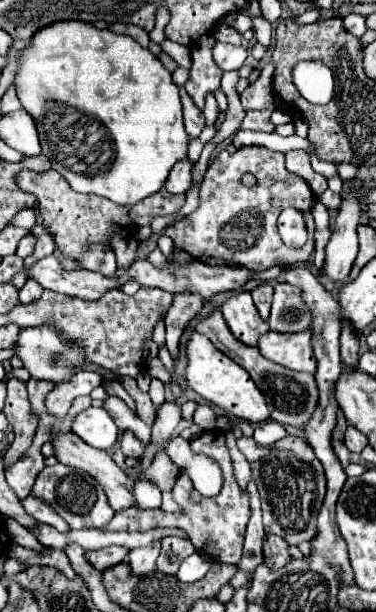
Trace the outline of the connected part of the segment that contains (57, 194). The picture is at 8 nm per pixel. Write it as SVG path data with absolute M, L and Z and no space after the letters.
M22 169L16 175L16 183L22 191L38 197L40 221L44 225L48 225L50 231L56 235L56 245L58 245L60 253L70 259L80 259L80 255L84 255L88 251L88 247L96 245L96 243L110 247L112 233L118 233L124 239L132 239L132 235L138 229L136 217L140 217L140 215L176 215L184 205L184 195L174 195L174 193L168 193L166 189L160 189L158 193L154 193L130 207L116 205L98 195L84 195L84 193L72 191L72 187L68 187L68 181L54 169L44 171L44 173L34 173L30 169Z

